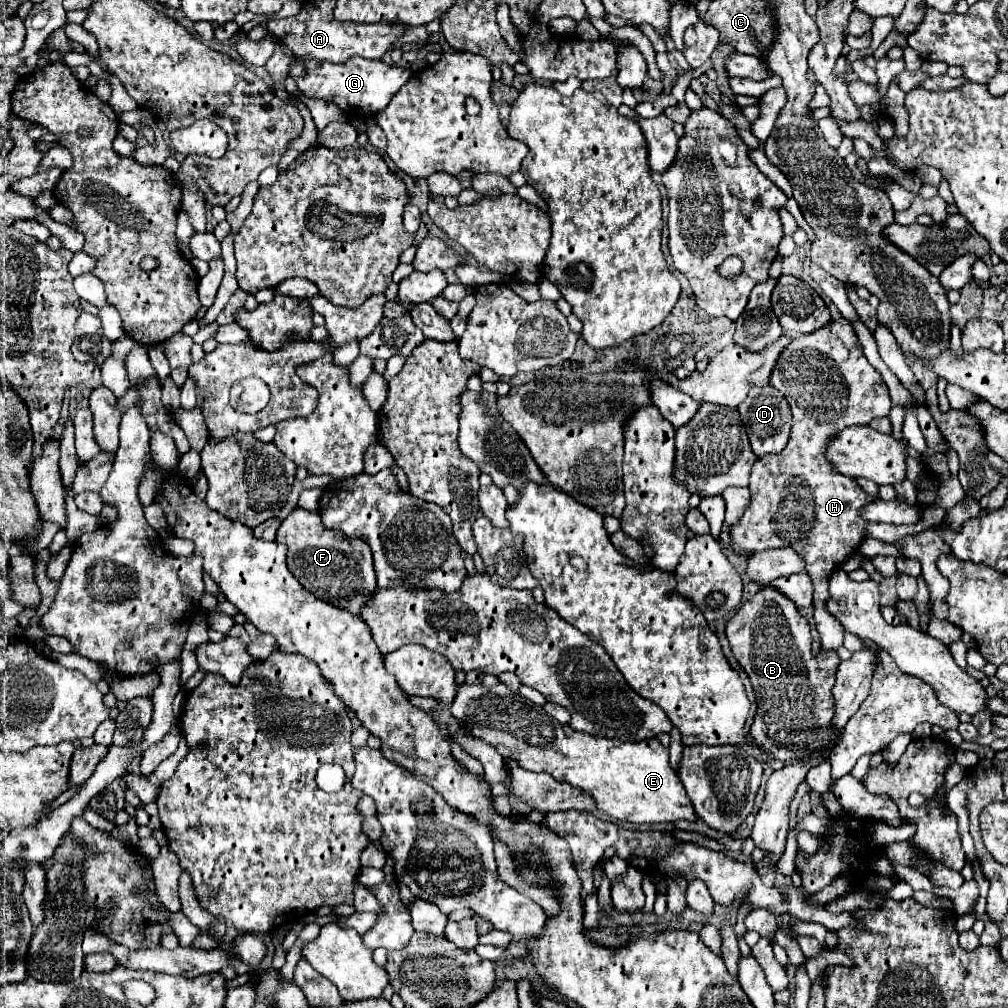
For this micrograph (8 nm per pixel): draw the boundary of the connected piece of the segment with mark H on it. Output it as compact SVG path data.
M832 320L824 328L812 334L804 334L800 338L794 338L788 348L780 354L776 368L772 370L770 384L786 396L790 410L792 410L792 432L786 448L780 454L770 454L764 458L758 458L752 476L750 476L750 492L752 502L748 510L744 512L742 520L734 526L732 534L732 546L742 552L758 552L766 548L794 548L806 562L806 572L810 572L814 580L814 622L816 630L820 632L820 644L824 650L836 650L842 646L844 630L842 624L830 612L826 612L826 596L828 596L828 578L832 572L836 572L844 558L858 552L860 542L864 540L864 526L866 522L858 518L858 510L868 502L862 488L856 484L856 480L850 480L848 476L842 476L834 472L834 468L828 464L824 456L824 448L828 446L828 440L834 438L838 432L852 424L870 424L874 418L888 416L892 402L888 396L888 388L876 368L870 366L866 360L862 346L854 334L854 328L848 324L848 320Z

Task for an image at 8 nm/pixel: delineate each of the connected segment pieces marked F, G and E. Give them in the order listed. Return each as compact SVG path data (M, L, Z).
M296 506L280 524L276 542L284 542L288 546L286 564L292 576L296 576L298 582L320 600L326 600L338 608L346 608L358 616L364 596L370 596L376 590L376 574L368 544L358 538L350 540L342 532L326 530L318 512L308 512Z
M352 56L348 62L330 64L320 60L304 62L306 74L296 78L298 88L308 98L322 98L340 106L348 116L354 118L368 118L378 114L388 106L392 96L410 80L412 70L400 68L394 64L386 64L382 60L368 60L362 56Z
M496 682L494 688L462 684L450 712L474 738L494 746L504 758L516 760L522 768L532 772L548 772L558 782L566 780L570 786L592 796L596 808L614 820L636 824L672 822L678 818L696 820L690 798L670 768L668 750L656 738L622 742L576 732L568 724L558 724L542 706L510 692L502 682Z

